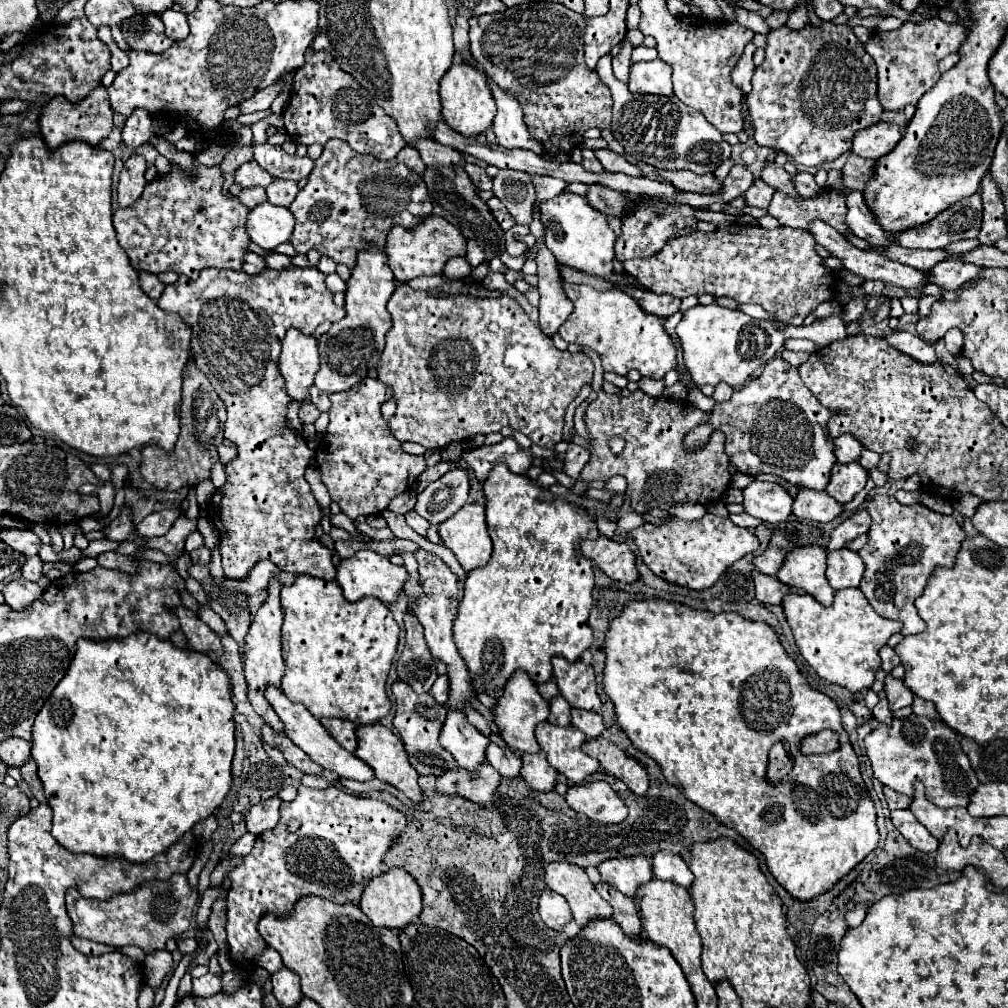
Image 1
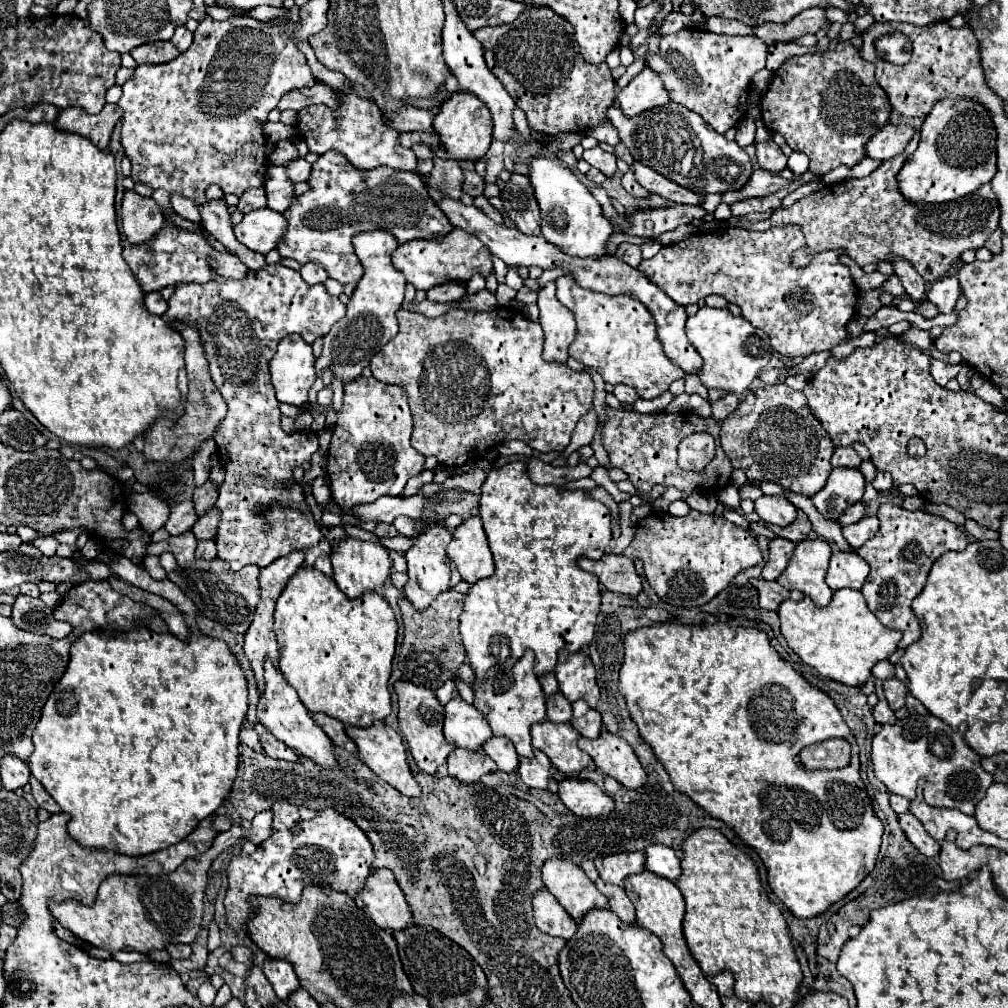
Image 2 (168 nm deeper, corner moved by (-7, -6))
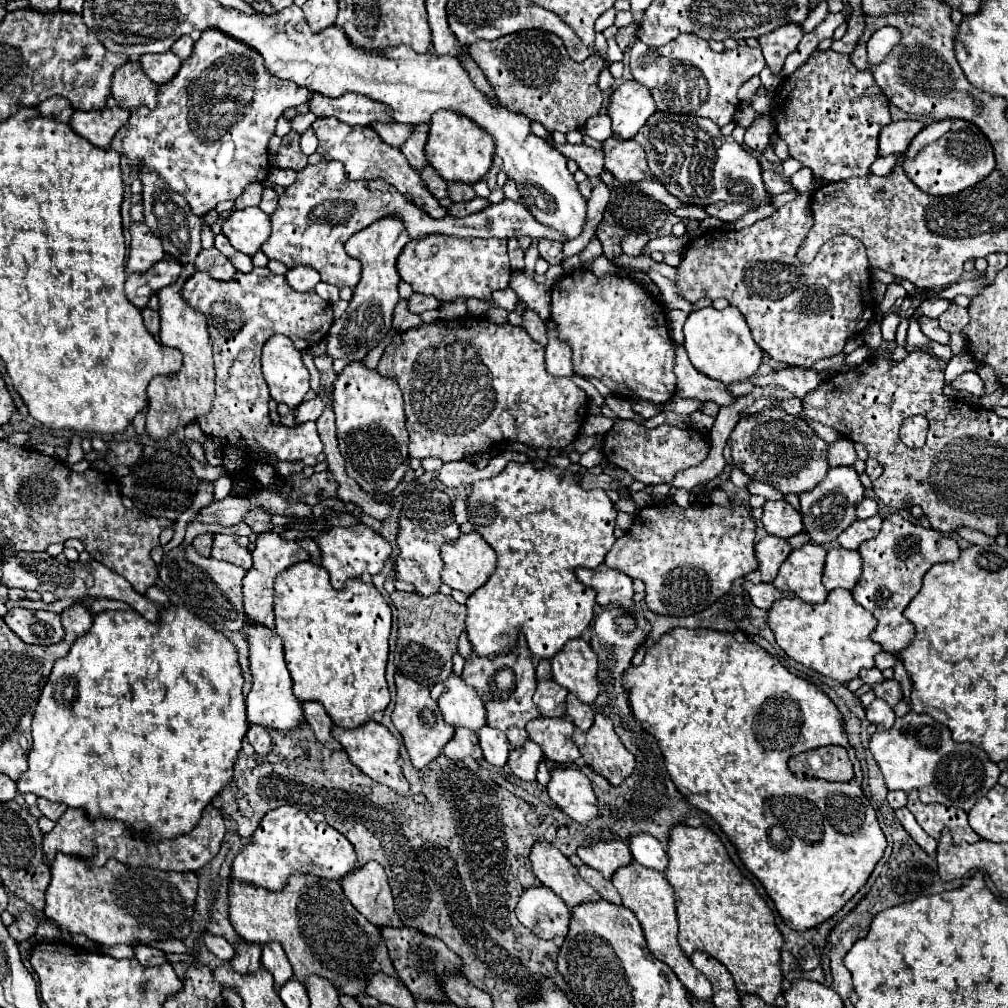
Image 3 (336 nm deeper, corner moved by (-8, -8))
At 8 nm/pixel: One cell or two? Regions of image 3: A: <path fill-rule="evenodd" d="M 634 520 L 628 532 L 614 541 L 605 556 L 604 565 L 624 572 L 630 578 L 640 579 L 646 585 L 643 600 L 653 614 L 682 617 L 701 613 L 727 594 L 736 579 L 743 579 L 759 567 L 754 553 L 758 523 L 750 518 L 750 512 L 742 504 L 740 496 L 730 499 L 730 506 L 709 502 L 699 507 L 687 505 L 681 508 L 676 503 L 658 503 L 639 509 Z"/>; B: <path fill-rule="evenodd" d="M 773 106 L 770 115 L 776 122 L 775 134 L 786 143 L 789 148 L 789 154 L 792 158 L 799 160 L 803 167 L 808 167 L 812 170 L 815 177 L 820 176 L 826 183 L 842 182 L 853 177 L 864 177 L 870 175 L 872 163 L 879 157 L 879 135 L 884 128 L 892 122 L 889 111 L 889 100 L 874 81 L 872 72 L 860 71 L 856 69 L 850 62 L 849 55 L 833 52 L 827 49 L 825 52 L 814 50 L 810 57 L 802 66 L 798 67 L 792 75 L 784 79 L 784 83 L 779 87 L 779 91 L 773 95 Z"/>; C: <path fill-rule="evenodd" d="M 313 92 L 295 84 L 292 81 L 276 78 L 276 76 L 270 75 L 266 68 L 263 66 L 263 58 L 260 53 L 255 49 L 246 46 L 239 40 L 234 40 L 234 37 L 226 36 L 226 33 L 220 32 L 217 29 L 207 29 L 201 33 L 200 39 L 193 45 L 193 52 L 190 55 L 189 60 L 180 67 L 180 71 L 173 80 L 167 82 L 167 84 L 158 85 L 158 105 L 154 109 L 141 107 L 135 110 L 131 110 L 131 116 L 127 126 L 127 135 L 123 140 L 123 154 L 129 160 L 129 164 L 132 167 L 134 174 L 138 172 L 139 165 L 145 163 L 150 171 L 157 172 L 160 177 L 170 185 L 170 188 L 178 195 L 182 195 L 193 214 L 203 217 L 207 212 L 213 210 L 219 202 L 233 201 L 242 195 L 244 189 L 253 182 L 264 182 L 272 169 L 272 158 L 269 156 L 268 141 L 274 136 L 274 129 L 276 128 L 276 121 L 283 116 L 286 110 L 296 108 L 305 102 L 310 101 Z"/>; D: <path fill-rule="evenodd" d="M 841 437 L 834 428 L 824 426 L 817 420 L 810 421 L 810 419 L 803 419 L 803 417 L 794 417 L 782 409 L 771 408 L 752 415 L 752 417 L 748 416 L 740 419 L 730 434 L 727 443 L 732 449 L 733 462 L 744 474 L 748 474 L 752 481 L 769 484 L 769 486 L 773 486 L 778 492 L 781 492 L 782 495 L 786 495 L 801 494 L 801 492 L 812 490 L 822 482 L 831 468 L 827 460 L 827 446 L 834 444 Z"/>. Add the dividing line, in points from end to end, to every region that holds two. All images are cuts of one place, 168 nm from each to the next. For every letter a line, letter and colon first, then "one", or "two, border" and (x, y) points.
A: one
B: one
C: one
D: two, border (805, 419), (805, 422), (828, 444)

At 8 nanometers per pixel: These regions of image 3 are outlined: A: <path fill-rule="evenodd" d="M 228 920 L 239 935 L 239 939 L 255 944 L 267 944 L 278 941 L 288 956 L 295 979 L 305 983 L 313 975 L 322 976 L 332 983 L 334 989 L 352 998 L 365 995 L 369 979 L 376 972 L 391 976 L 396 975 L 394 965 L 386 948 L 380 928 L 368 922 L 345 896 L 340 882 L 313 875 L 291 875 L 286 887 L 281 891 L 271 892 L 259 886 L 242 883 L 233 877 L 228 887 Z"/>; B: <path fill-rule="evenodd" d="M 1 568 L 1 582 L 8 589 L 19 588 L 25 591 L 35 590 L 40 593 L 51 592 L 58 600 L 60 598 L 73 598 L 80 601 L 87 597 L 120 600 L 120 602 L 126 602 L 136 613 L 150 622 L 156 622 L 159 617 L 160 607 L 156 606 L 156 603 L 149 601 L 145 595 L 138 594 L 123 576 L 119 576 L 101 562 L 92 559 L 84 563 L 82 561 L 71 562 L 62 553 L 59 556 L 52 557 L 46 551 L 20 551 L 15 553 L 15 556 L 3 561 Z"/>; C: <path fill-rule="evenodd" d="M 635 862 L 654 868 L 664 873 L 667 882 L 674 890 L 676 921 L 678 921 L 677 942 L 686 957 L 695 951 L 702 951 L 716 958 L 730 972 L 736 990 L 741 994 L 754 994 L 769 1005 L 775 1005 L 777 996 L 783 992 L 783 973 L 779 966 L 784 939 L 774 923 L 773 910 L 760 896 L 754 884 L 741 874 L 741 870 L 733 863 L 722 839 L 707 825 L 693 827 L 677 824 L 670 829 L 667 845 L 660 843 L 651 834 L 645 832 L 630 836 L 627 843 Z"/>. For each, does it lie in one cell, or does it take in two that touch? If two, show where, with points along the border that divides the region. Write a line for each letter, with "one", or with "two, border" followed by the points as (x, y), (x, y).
A: one
B: one
C: two, border (666, 846), (667, 865), (663, 872)

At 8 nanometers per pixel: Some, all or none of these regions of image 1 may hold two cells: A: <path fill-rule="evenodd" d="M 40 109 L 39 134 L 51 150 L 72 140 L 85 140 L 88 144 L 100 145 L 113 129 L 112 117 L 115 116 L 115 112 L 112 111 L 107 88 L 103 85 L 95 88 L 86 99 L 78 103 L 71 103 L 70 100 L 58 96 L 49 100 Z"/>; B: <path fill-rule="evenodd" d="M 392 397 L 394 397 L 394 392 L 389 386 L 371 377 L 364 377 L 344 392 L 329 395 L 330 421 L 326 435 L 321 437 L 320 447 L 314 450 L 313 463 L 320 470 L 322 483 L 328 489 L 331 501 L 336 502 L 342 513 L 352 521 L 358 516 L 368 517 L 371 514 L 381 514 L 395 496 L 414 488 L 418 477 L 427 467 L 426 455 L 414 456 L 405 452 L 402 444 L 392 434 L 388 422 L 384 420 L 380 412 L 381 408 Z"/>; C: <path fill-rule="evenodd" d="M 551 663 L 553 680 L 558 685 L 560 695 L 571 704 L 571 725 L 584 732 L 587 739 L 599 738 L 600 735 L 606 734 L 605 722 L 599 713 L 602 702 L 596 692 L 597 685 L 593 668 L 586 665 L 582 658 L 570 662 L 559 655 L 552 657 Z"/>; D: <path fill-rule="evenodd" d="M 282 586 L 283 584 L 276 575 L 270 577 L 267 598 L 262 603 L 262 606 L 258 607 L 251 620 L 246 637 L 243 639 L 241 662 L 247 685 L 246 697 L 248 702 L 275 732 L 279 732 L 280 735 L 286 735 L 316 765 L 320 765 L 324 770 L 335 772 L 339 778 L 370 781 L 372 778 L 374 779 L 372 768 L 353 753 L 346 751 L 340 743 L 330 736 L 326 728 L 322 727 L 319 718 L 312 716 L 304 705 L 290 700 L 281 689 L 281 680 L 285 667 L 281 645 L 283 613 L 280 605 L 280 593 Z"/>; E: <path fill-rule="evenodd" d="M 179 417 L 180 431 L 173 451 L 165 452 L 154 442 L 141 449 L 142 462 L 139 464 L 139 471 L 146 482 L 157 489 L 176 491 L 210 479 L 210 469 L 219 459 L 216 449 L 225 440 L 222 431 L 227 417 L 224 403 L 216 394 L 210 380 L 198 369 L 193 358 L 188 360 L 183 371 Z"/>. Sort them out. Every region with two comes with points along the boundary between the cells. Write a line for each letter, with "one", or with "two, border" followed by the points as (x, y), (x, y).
A: one
B: one
C: two, border (571, 707), (585, 709), (598, 712)
D: two, border (280, 687), (268, 684), (263, 694), (281, 722), (284, 734)
E: one

